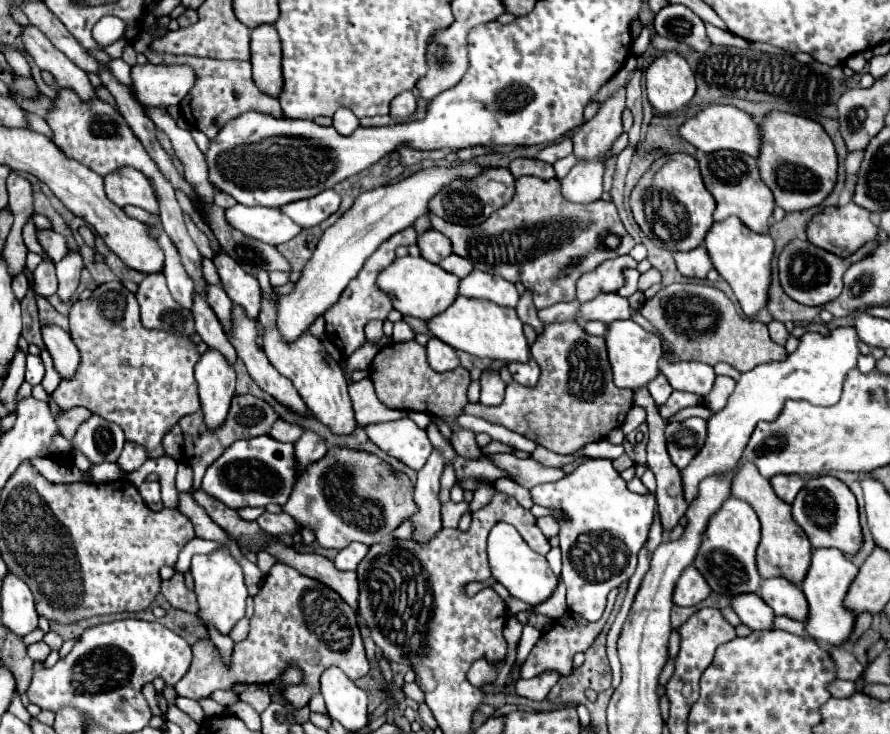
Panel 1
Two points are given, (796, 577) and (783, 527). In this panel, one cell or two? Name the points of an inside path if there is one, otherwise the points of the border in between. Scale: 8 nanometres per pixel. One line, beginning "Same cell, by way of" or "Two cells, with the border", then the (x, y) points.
Same cell, by way of (796, 569)

